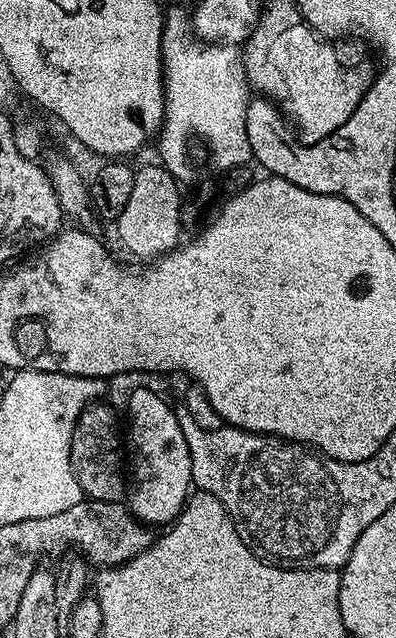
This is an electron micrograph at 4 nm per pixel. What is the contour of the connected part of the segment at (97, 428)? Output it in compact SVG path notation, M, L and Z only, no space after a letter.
M91 404L80 415L70 444L71 460L83 494L92 501L122 501L128 493L128 453L124 448L124 429L118 426L118 417L106 405Z

